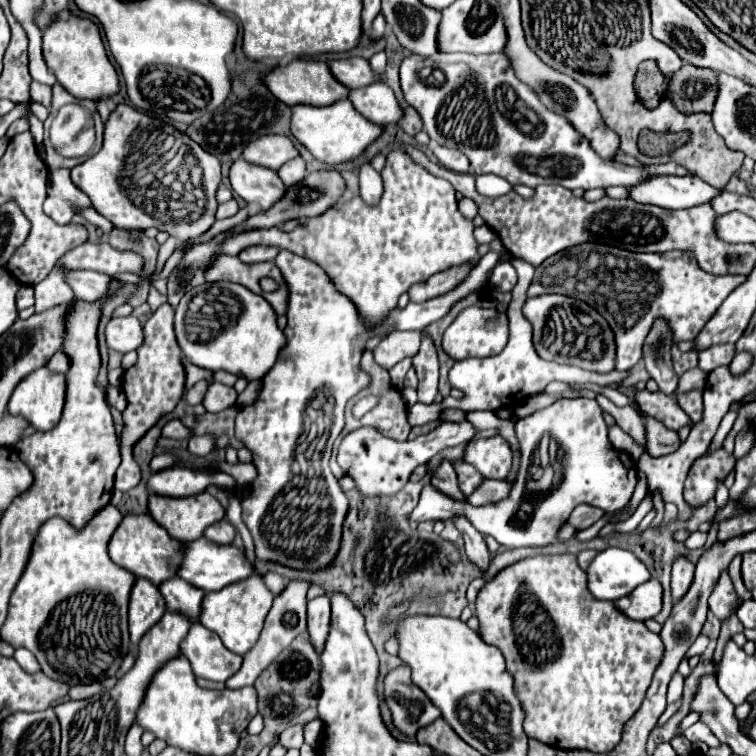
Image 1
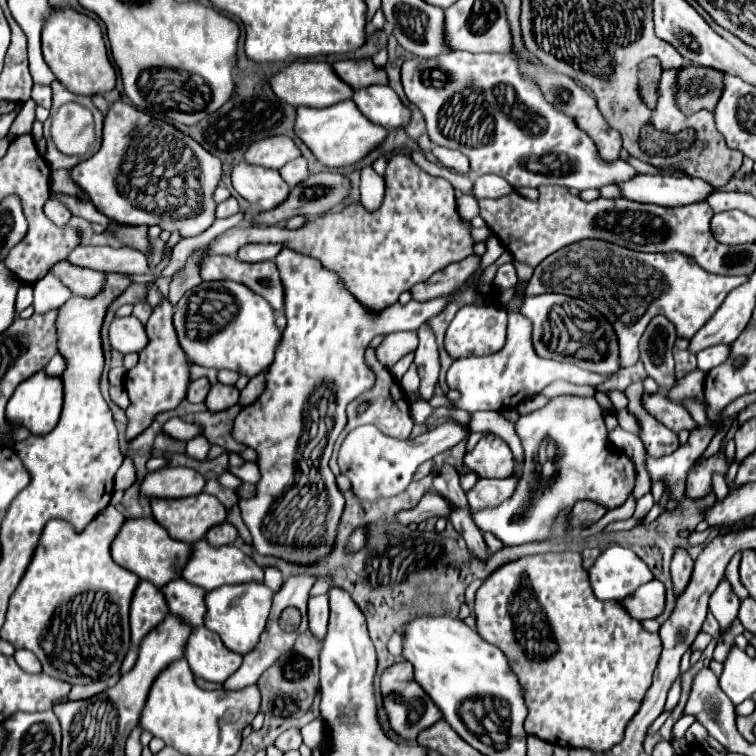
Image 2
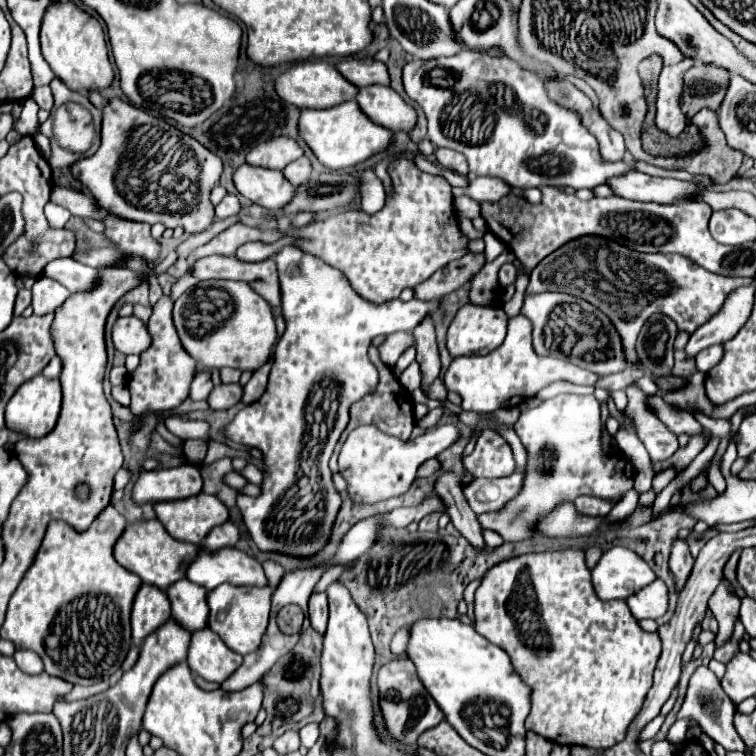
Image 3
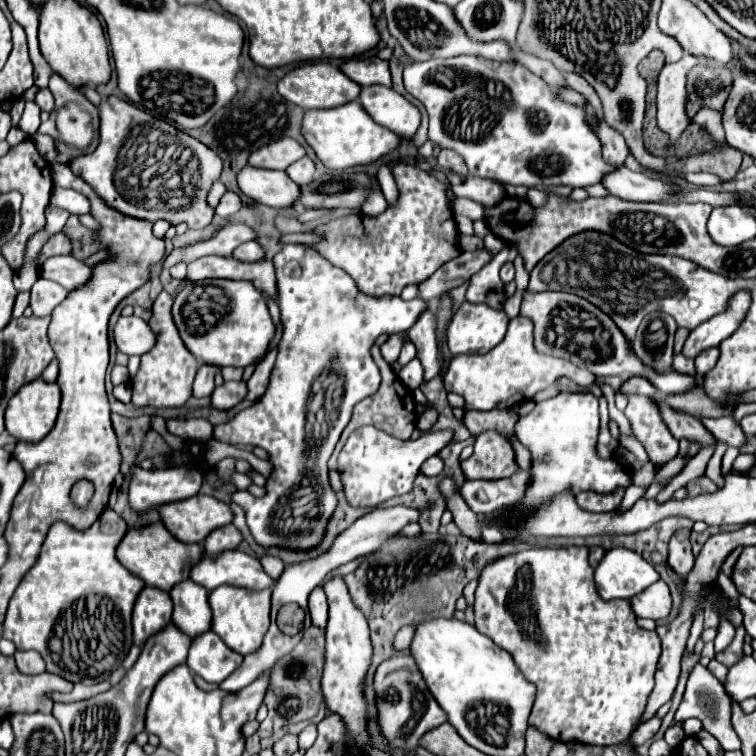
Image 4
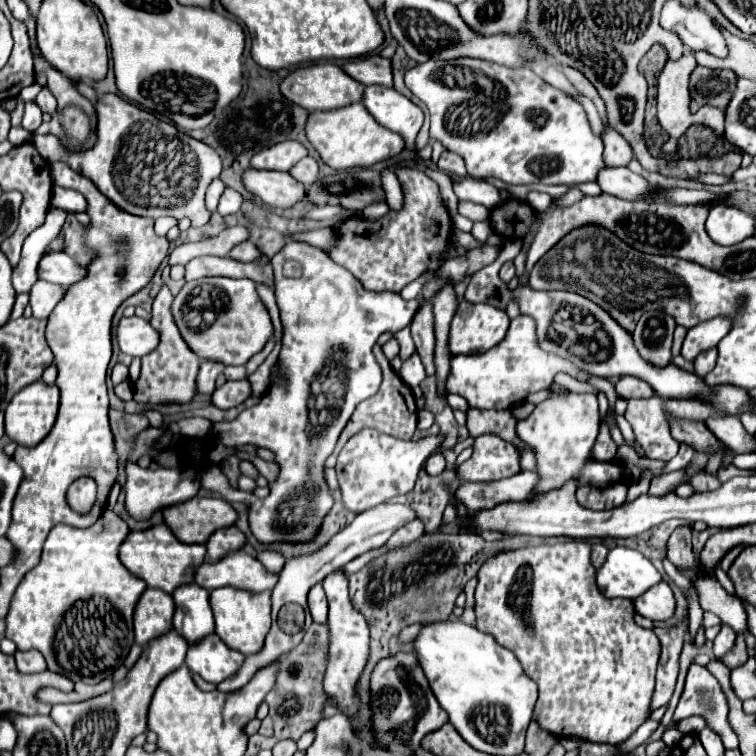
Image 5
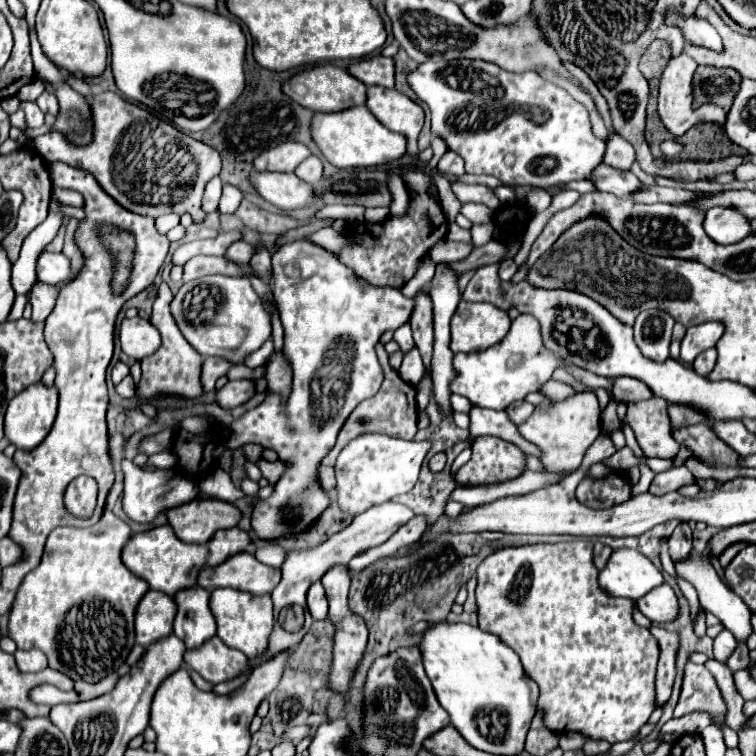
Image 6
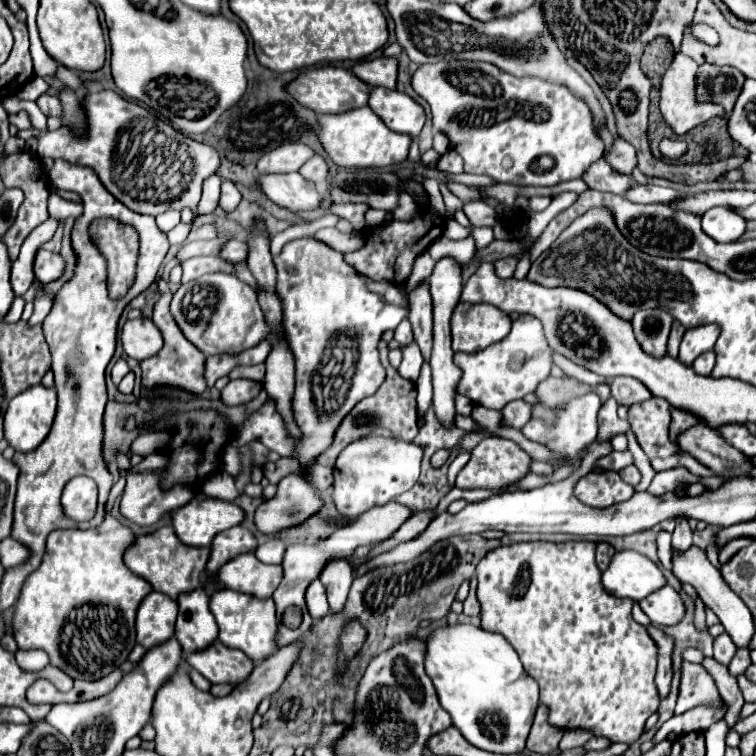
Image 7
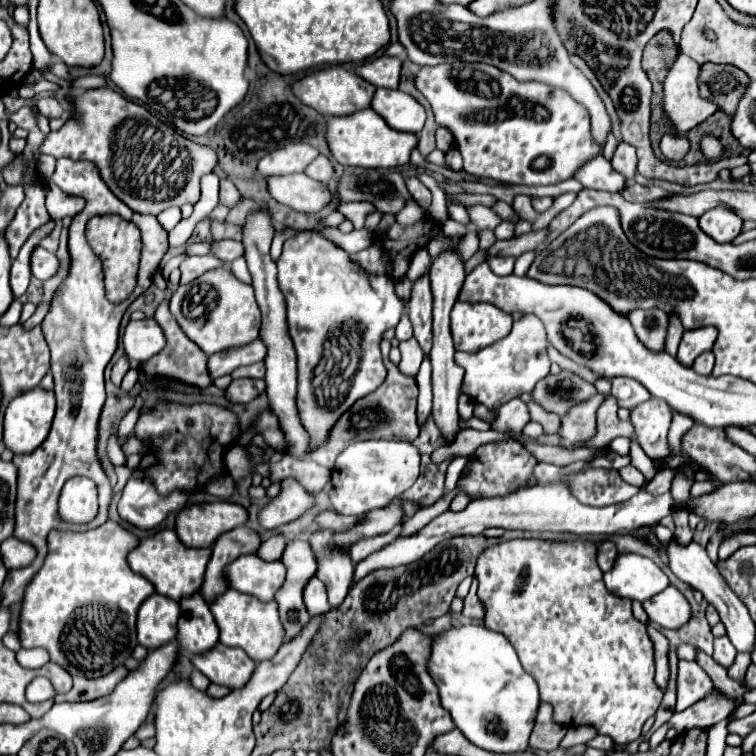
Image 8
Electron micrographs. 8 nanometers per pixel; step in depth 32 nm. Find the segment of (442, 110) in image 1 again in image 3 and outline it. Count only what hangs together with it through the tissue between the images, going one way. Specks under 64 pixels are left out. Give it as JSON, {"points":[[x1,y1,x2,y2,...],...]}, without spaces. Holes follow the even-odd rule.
{"points":[[458,52,446,58,412,60,404,64,402,80,410,100,418,102,426,114,432,144,462,152,474,176,498,176,512,188,570,186,580,190,608,184,610,178,630,172,630,166,622,160,618,164,602,162,596,138,580,124,580,116,552,104,544,92,542,80,536,80,536,74,520,68,520,64,508,56]]}

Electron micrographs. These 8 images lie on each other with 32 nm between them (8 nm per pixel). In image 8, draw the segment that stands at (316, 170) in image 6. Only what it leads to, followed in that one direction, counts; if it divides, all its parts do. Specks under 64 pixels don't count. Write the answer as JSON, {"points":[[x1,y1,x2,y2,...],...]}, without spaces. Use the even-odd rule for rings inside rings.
{"points":[[318,156,314,158,306,170,304,170,306,176,310,176,312,180,318,180,318,182,328,182,332,176,334,176,334,168,330,164,330,160,326,156]]}

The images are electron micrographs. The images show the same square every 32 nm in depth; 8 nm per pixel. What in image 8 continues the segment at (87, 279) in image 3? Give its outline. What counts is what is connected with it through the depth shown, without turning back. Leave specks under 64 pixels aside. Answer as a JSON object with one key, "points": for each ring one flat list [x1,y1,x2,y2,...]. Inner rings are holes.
{"points":[[36,248,36,252,32,254,32,274,38,278,38,280,48,280,52,278,60,268,60,262,56,258,56,254,44,250,44,248]]}

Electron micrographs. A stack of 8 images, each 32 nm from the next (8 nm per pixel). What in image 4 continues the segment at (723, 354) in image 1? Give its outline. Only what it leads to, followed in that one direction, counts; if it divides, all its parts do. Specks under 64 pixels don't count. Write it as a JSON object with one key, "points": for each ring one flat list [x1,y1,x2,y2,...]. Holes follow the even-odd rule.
{"points":[[718,346,700,352,700,354,696,356,696,372,704,376,708,370,712,370,712,368,716,366,718,358,720,358,720,348,718,348]]}

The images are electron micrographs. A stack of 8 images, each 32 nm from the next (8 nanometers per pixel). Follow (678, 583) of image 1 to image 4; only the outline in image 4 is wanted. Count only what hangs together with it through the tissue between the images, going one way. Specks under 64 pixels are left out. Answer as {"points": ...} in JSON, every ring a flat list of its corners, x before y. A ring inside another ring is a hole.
{"points":[[676,532,670,540,670,556,668,556,668,564,670,568,680,576,686,578,688,572,694,566,694,556,690,550,690,540,688,540,690,532]]}

